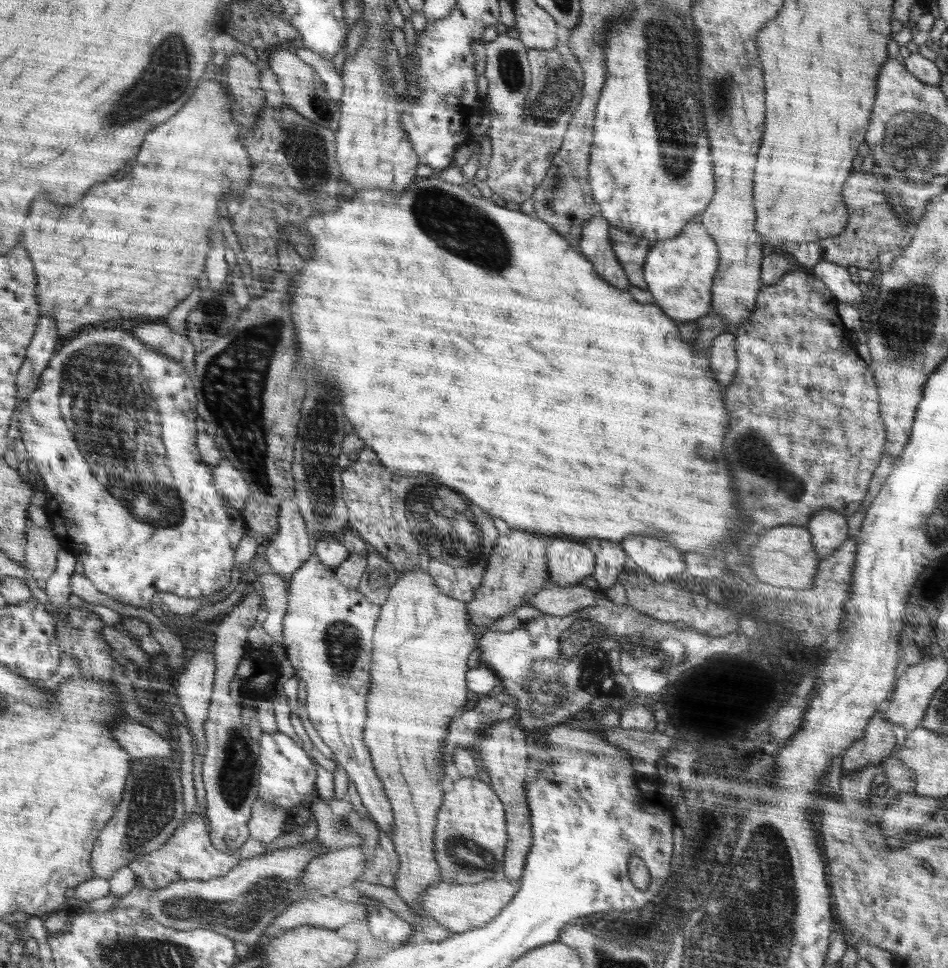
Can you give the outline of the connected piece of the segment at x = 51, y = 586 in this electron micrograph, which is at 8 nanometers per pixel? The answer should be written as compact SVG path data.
M61 549L57 554L57 565L54 572L42 583L54 608L67 608L68 598L72 594L70 579L75 573L77 558L70 552Z

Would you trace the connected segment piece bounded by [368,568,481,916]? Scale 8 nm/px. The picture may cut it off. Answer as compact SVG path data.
M416 568L412 572L398 572L387 601L381 604L376 626L376 670L372 670L376 690L372 690L372 714L368 714L368 746L372 746L376 775L383 781L395 815L395 832L390 834L390 840L394 843L400 867L395 873L394 889L404 904L421 916L421 894L433 886L434 880L441 878L434 854L434 826L444 796L442 778L445 768L440 754L454 714L463 710L468 702L465 681L468 659L481 637L469 624L465 603L444 594L427 571Z

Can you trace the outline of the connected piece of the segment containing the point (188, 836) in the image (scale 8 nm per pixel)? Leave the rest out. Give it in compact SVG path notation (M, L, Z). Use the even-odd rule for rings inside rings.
M199 812L192 815L185 815L181 820L174 835L164 843L158 850L139 856L130 862L129 867L135 874L137 882L150 888L164 888L171 882L177 880L201 880L208 881L213 878L224 876L232 870L241 860L258 856L268 850L262 842L248 838L236 852L225 853L216 850L209 840L209 833L206 830L205 820Z

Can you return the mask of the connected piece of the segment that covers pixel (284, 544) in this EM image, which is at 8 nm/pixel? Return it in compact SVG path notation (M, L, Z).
M296 498L282 502L279 514L279 532L261 549L266 554L266 569L290 578L303 562L314 554L313 540Z

